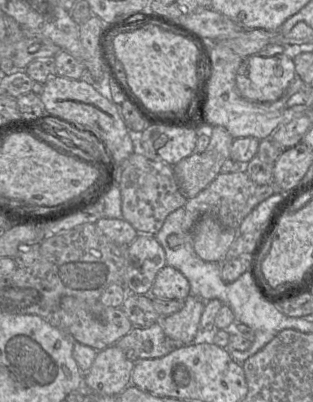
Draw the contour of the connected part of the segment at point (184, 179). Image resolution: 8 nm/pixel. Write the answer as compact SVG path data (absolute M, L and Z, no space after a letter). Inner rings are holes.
M213 126L206 150L194 152L173 166L179 189L187 199L195 197L217 177L230 156L233 140L224 127Z

